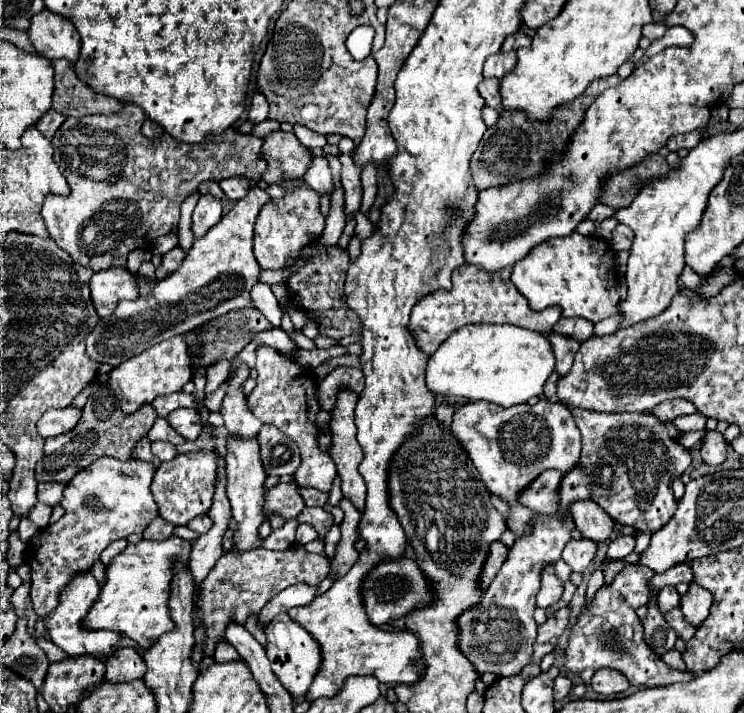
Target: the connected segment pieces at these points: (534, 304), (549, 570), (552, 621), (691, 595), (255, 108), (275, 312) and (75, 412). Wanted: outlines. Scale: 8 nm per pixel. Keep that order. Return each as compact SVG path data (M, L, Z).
M574 232L566 238L552 238L538 244L524 260L514 264L512 284L530 302L532 310L544 310L548 306L560 306L564 318L584 318L592 324L618 314L616 292L616 268L614 262L604 256L610 246L594 236L582 236Z
M546 566L542 570L542 586L540 592L536 594L536 604L540 608L548 608L552 604L556 604L562 598L562 580L556 576L554 566Z
M570 606L550 614L548 620L542 626L538 626L536 642L550 642L552 638L558 638L564 632L564 628L568 626L568 620L570 620Z
M690 582L688 592L682 596L680 600L680 608L686 616L686 620L694 626L702 624L702 620L708 616L708 610L712 606L712 596L706 588L702 588L700 584Z
M256 92L252 96L252 106L250 106L250 112L248 112L248 122L254 122L254 124L260 124L268 118L268 102L266 102L266 96Z
M256 284L252 290L252 300L256 304L256 308L266 316L266 320L270 320L272 328L278 328L282 322L282 310L280 304L276 300L276 296L272 294L268 284Z
M56 408L56 410L48 410L40 420L38 420L38 434L42 438L50 438L50 436L58 436L64 432L70 432L78 420L82 416L80 408Z

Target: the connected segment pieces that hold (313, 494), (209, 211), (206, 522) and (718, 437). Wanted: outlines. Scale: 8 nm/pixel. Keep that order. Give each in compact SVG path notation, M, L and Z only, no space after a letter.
M300 488L300 494L304 496L306 506L326 506L328 494L322 494L322 492L312 490L312 488Z
M200 196L192 214L192 232L196 238L206 234L210 226L218 224L218 220L222 218L220 210L222 210L220 200L214 200L214 196Z
M206 514L204 516L196 516L194 520L190 520L188 528L194 530L194 532L198 532L198 534L206 534L212 528L212 520Z
M710 430L710 432L706 432L706 438L704 438L704 442L702 442L702 450L700 450L700 454L702 454L702 460L708 464L708 466L718 466L718 464L722 464L724 460L726 460L726 440L724 440L724 436L720 434L720 432L716 432L716 430Z

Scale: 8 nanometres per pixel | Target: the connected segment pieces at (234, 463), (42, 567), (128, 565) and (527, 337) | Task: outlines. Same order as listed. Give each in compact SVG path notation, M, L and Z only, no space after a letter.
M228 434L228 454L226 454L226 494L232 504L232 518L238 522L238 530L234 532L234 544L236 550L252 550L262 544L262 538L258 536L260 524L266 520L262 514L262 504L264 504L264 480L266 480L266 470L262 468L260 460L260 444L258 440L238 440L238 436Z
M100 458L86 470L78 472L78 476L74 476L74 480L64 488L64 498L60 502L66 510L64 516L30 538L24 552L24 562L32 570L30 598L34 612L40 618L58 606L58 596L70 582L70 576L88 572L110 542L144 532L146 526L158 518L158 508L150 492L154 472L152 464L134 458L126 462Z
M170 536L162 542L142 540L138 544L128 544L106 568L106 584L100 590L98 600L90 612L82 618L84 630L112 630L120 632L126 638L132 638L144 650L150 648L164 632L174 628L174 622L168 616L168 598L170 598L170 580L172 580L172 560L174 556L188 560L190 540Z
M474 324L452 332L430 356L426 386L432 392L466 400L488 400L516 406L542 394L544 382L554 372L554 352L544 334L510 324Z

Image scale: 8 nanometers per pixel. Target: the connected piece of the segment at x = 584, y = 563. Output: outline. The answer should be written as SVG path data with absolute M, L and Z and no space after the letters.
M570 540L562 552L562 560L572 566L574 572L584 572L590 562L594 560L594 554L598 550L598 544L594 540Z

